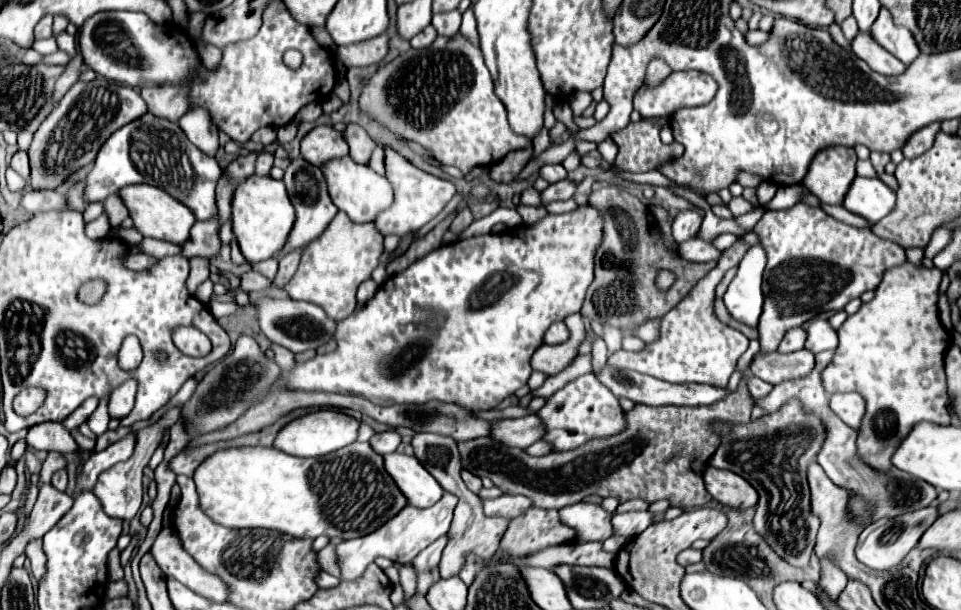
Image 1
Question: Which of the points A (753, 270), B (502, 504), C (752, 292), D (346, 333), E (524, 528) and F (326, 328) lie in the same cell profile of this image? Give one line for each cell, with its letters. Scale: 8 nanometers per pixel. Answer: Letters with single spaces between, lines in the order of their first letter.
A C
B
D
E
F

